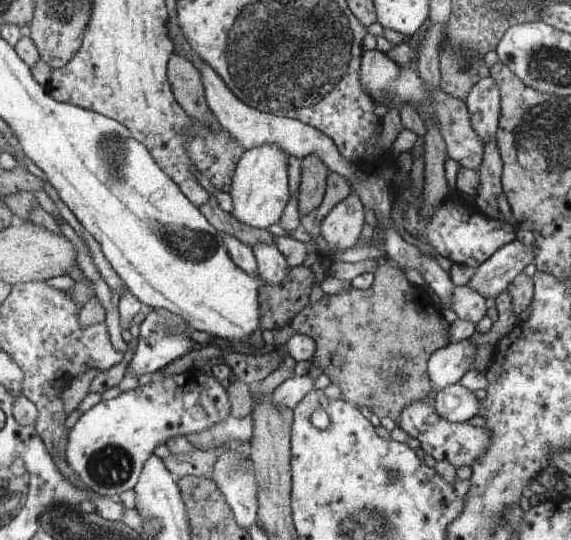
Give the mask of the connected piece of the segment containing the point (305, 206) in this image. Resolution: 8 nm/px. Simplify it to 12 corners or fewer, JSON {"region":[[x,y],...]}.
{"region":[[318,154],[302,160],[299,216],[324,200],[330,170]]}

